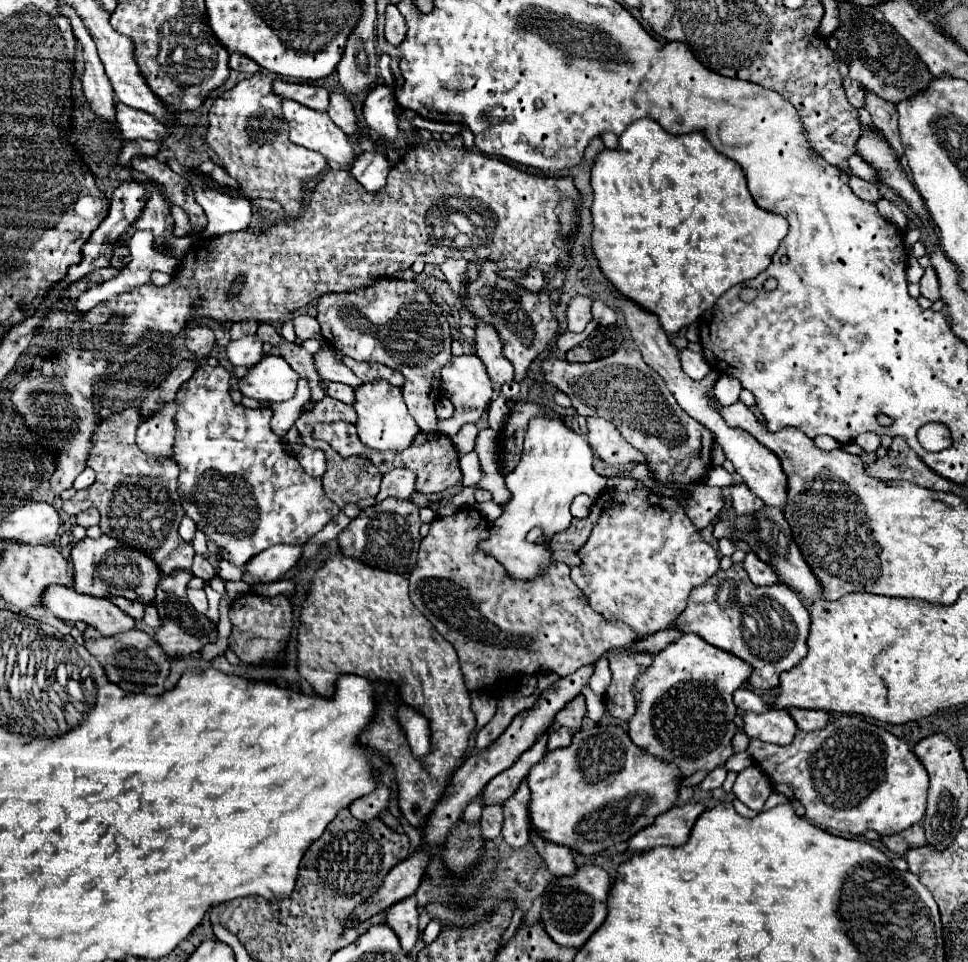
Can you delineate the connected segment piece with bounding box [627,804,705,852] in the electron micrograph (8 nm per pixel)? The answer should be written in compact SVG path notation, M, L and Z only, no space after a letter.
M683 804L683 806L667 810L665 814L657 816L651 826L647 826L645 830L639 830L639 834L635 834L629 840L627 850L629 852L647 852L657 846L683 844L689 838L693 824L703 810L705 810L703 804Z

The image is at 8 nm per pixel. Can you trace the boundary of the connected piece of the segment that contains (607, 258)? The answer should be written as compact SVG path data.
M651 118L633 122L619 136L617 150L603 150L595 158L591 188L595 192L591 242L599 268L623 296L653 310L667 336L677 336L683 326L697 322L731 286L765 270L787 234L785 218L755 204L741 166L719 154L703 132L675 136Z

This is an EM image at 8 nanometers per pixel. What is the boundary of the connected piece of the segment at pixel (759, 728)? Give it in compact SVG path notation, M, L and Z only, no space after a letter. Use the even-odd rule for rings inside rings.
M771 708L765 714L747 712L743 716L743 722L745 722L745 734L747 736L759 738L759 740L769 742L769 744L785 746L797 734L797 724L793 722L793 718L787 710Z

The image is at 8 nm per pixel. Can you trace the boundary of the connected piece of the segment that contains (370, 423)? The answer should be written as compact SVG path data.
M365 382L357 386L355 390L355 402L353 408L357 412L357 432L365 446L377 448L377 450L405 450L415 434L419 432L419 426L413 422L413 418L407 412L407 406L403 402L401 388L389 386L389 382Z

